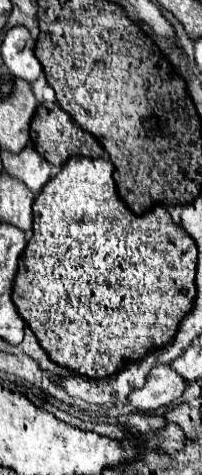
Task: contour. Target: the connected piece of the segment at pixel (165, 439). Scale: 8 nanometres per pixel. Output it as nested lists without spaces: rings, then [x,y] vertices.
[[[167,424],[163,430],[159,430],[157,434],[157,442],[159,442],[159,448],[161,450],[167,450],[167,452],[177,452],[181,446],[183,446],[183,432],[181,428],[177,428],[175,424]]]

